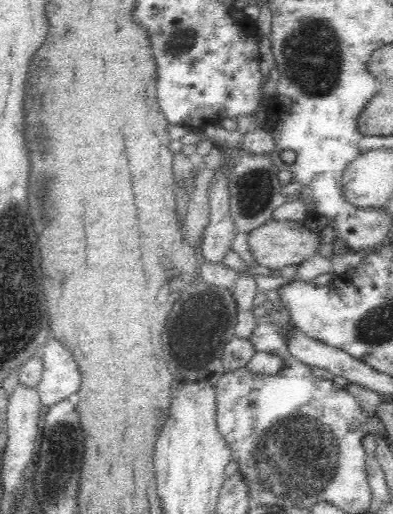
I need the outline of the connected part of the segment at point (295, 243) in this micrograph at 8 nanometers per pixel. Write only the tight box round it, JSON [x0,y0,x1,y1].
[244,217,323,273]

